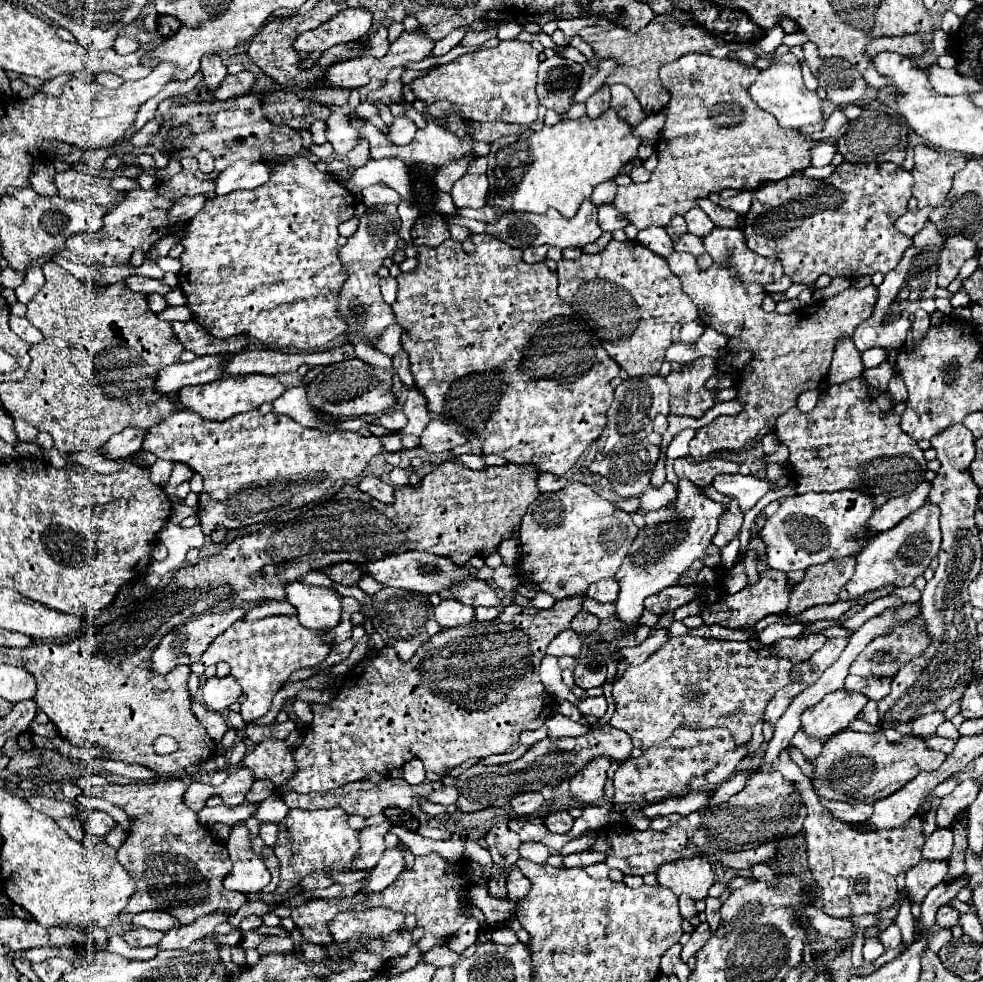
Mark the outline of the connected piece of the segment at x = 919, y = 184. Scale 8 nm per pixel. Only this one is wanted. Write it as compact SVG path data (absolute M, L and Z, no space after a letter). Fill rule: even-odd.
M925 144L915 146L915 178L913 196L919 200L919 208L941 206L951 190L951 180L957 170L965 166L963 154L933 150Z

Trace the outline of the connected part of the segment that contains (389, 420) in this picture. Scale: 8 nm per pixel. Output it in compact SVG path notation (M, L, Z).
M393 410L393 412L385 412L379 416L379 424L387 430L401 430L407 424L407 416L401 410Z

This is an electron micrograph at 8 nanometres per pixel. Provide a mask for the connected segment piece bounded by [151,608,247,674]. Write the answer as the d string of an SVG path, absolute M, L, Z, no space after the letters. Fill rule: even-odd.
M231 608L219 614L199 614L195 620L189 620L187 624L183 624L181 628L175 628L171 634L165 634L165 638L161 640L161 644L157 646L157 650L153 652L153 670L157 674L167 674L169 670L173 670L179 664L193 664L201 658L201 654L209 648L209 644L223 634L233 622L241 620L247 614L245 608Z

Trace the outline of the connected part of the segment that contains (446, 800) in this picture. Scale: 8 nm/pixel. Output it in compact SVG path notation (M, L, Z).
M443 786L439 790L433 790L427 794L427 800L435 802L435 804L455 804L457 788L455 786Z

